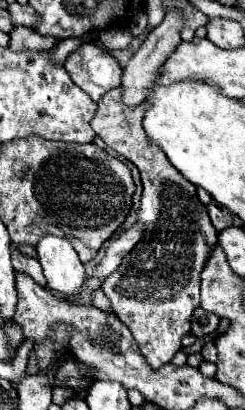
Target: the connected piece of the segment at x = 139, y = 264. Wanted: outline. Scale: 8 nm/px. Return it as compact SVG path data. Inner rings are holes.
M115 87L109 93L105 93L101 97L101 101L97 103L97 111L91 121L91 127L105 141L107 147L117 151L125 159L129 159L141 173L143 195L141 195L139 221L147 227L147 231L143 233L143 237L135 245L135 249L123 259L121 267L105 279L103 291L111 299L111 305L113 305L113 311L117 313L117 317L133 333L147 363L153 369L157 369L173 359L173 355L181 349L181 337L191 331L191 315L193 315L193 309L199 307L199 273L201 273L203 265L207 263L209 249L217 241L217 231L209 221L207 207L203 207L203 203L197 199L195 185L189 183L179 171L175 171L173 165L169 163L167 155L145 135L141 121L149 107L151 107L149 101L143 101L137 107L127 107L121 101L121 87Z

